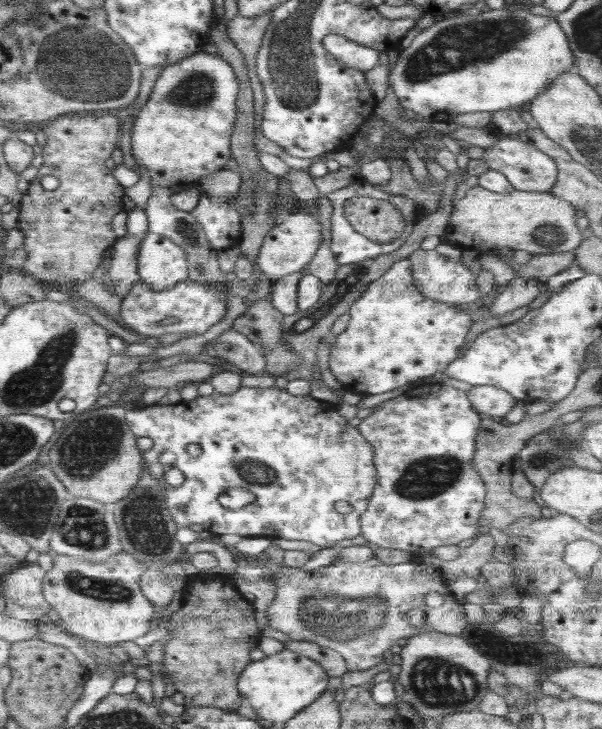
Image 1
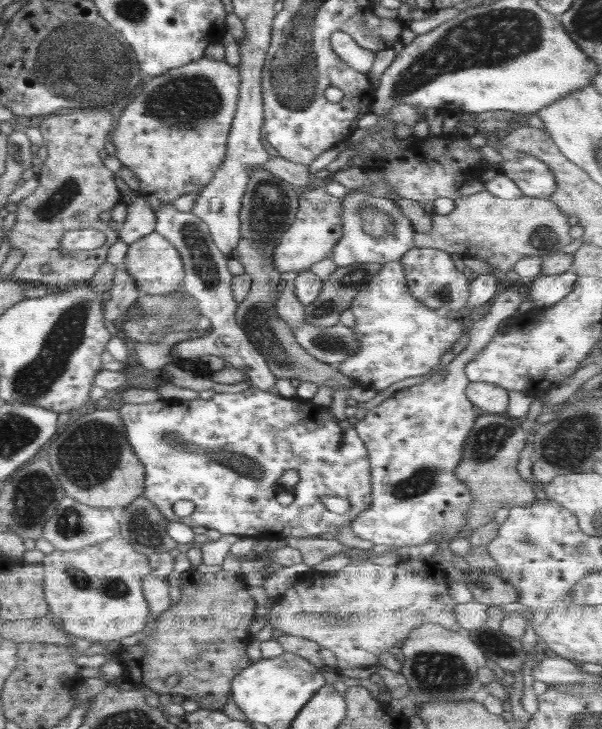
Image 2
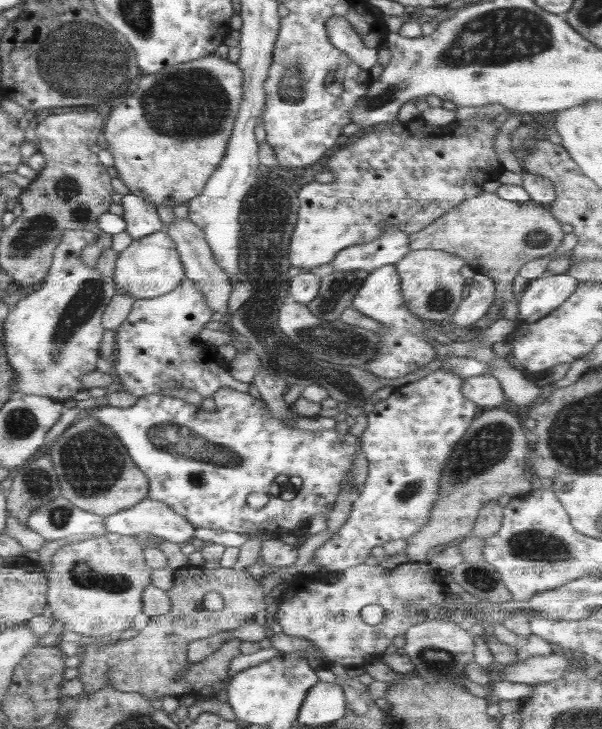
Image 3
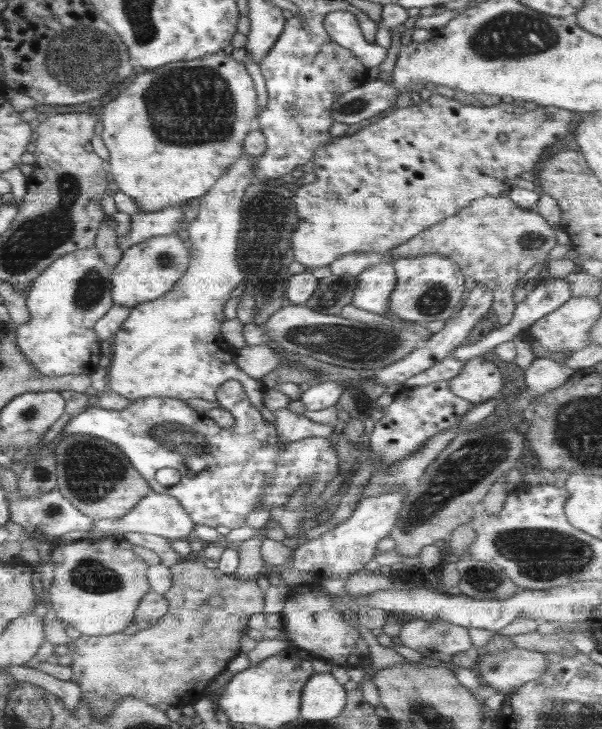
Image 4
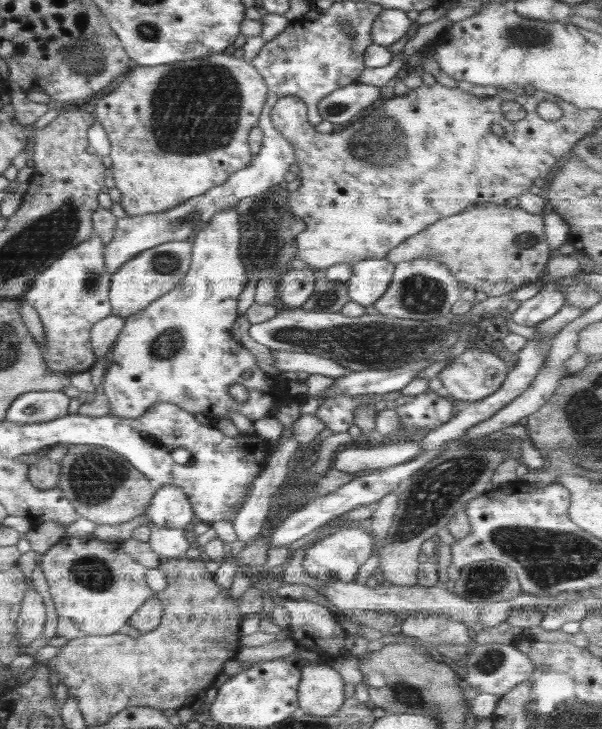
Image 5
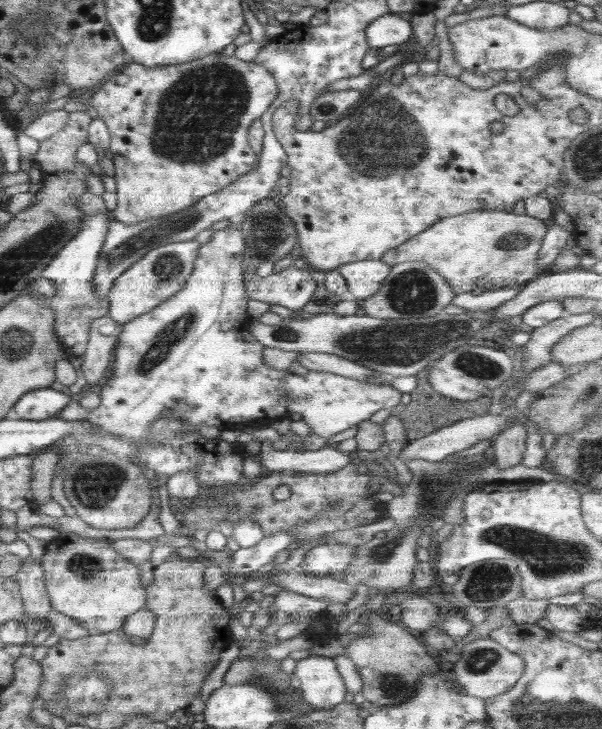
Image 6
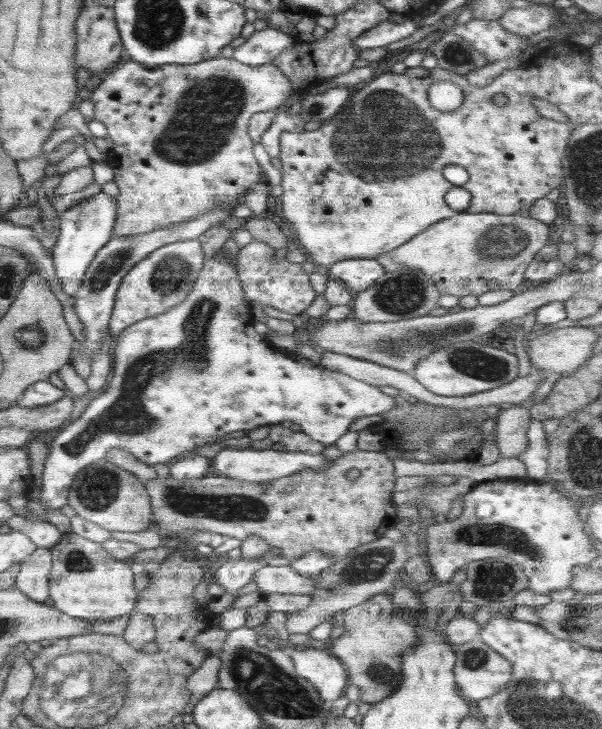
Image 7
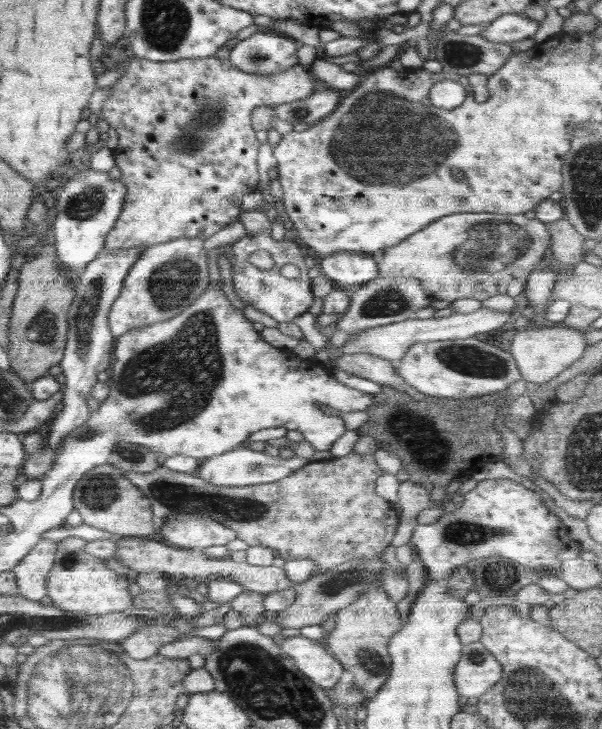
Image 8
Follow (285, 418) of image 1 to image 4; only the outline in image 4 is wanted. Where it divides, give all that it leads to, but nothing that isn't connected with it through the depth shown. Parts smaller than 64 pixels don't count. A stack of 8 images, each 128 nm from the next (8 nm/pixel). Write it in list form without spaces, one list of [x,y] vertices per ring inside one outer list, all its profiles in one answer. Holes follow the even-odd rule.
[[[226,381],[224,384],[221,384],[216,390],[217,401],[227,410],[235,419],[234,425],[230,427],[230,429],[223,429],[218,426],[214,421],[205,416],[198,416],[196,411],[187,405],[185,401],[178,400],[176,398],[168,398],[168,397],[158,397],[158,396],[150,396],[144,398],[139,398],[134,402],[130,403],[126,408],[122,410],[104,410],[96,406],[95,404],[91,404],[87,408],[84,408],[80,414],[77,414],[75,418],[71,418],[67,423],[67,426],[64,426],[60,435],[53,441],[59,442],[62,437],[66,437],[68,434],[89,434],[90,436],[97,436],[98,438],[103,438],[116,446],[119,446],[123,453],[127,456],[128,460],[131,462],[131,465],[148,481],[148,484],[152,486],[152,490],[159,492],[160,494],[169,494],[174,498],[177,498],[180,501],[180,504],[184,507],[184,510],[190,515],[190,518],[195,522],[196,525],[206,525],[211,526],[212,528],[216,528],[217,526],[227,526],[228,528],[240,528],[245,526],[245,522],[247,516],[256,508],[262,505],[269,513],[271,509],[274,508],[284,508],[287,504],[288,498],[290,495],[298,489],[300,484],[303,482],[308,482],[308,480],[312,479],[312,487],[310,487],[310,491],[308,491],[308,495],[306,496],[306,500],[303,503],[304,508],[311,510],[315,508],[319,504],[319,498],[326,485],[332,481],[332,479],[339,473],[339,456],[334,448],[335,442],[334,437],[320,437],[320,436],[312,436],[310,438],[297,440],[296,442],[289,442],[288,444],[281,444],[279,442],[279,438],[277,435],[277,428],[269,422],[266,422],[262,416],[260,410],[258,410],[247,397],[245,393],[243,384],[238,381]],[[160,468],[176,468],[176,470],[180,471],[181,478],[177,484],[173,486],[163,487],[156,481],[155,474],[160,470]]]

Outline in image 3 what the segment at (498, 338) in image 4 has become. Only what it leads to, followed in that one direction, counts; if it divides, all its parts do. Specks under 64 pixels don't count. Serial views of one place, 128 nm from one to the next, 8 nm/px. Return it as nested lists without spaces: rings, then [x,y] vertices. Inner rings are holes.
[[[567,273],[556,275],[545,274],[541,278],[536,278],[528,284],[526,290],[520,295],[517,301],[518,316],[516,318],[516,327],[518,322],[532,324],[547,314],[550,314],[554,309],[558,308],[567,298],[578,288],[579,281],[576,278],[569,276]]]

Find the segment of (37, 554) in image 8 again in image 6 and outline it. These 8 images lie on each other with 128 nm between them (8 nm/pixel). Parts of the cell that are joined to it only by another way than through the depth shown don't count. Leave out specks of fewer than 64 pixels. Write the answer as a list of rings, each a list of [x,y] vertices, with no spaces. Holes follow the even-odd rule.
[[[30,556],[23,561],[23,565],[16,574],[28,618],[47,618],[48,612],[53,608],[45,585],[44,573],[41,560]]]

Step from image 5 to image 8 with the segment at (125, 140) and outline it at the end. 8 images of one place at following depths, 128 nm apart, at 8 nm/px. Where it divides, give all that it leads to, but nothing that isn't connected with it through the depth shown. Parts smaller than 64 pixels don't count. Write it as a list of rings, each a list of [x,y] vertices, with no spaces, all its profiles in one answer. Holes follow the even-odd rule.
[[[211,56],[208,58],[199,59],[182,59],[168,62],[152,62],[140,57],[136,57],[128,64],[128,69],[124,71],[124,75],[111,86],[108,86],[111,94],[98,112],[100,118],[110,123],[112,128],[116,129],[118,134],[118,145],[112,150],[114,156],[114,164],[120,169],[120,182],[126,187],[127,193],[124,197],[124,205],[122,213],[112,230],[106,235],[103,250],[122,250],[134,248],[135,246],[151,247],[156,244],[164,244],[169,240],[177,238],[199,238],[205,241],[219,230],[222,230],[230,222],[237,221],[242,214],[241,205],[242,199],[256,192],[259,184],[259,173],[257,168],[257,157],[261,143],[257,139],[256,131],[251,125],[251,112],[259,106],[272,107],[284,104],[293,103],[303,98],[308,98],[313,91],[319,89],[319,80],[312,76],[309,69],[306,69],[300,64],[294,65],[290,69],[286,69],[282,73],[260,75],[246,73],[235,66],[228,59],[218,59]]]

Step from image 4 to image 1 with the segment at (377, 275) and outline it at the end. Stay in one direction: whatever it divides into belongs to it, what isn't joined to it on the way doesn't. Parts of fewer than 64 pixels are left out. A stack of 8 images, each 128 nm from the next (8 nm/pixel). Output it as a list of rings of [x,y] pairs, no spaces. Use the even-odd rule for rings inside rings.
[[[398,258],[390,269],[374,280],[353,303],[349,310],[349,323],[344,332],[337,335],[331,349],[329,367],[332,374],[356,394],[382,394],[390,390],[400,390],[400,386],[415,388],[422,379],[445,370],[460,355],[464,339],[472,326],[471,313],[452,304],[426,298],[414,285],[412,263],[406,258]]]

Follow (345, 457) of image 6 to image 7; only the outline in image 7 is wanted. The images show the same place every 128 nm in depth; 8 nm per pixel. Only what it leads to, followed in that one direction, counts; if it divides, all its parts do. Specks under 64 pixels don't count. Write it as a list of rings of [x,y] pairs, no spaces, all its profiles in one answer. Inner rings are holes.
[[[225,447],[212,459],[209,474],[245,480],[246,482],[266,482],[284,478],[301,470],[312,469],[323,471],[333,460],[326,459],[322,453],[276,451],[271,448],[265,450],[238,449]]]

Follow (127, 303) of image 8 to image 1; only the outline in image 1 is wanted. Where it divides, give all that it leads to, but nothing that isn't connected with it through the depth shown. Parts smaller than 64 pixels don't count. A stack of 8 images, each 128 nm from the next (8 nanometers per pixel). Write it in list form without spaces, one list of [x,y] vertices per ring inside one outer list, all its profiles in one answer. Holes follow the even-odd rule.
[[[148,233],[137,250],[137,274],[152,290],[170,290],[188,279],[185,252],[168,237]]]

